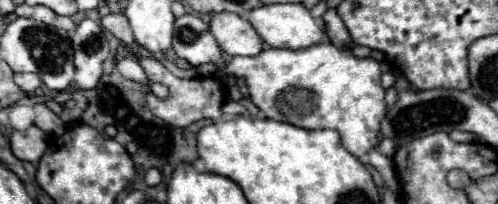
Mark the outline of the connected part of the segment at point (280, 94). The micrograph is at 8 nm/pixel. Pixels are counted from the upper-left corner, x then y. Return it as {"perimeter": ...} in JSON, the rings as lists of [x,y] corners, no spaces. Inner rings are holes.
{"perimeter":[[[325,42],[305,50],[265,48],[257,56],[235,56],[225,66],[223,72],[215,74],[223,80],[227,80],[227,76],[231,74],[245,78],[253,104],[259,110],[263,110],[265,116],[271,120],[295,124],[307,130],[319,130],[319,128],[337,130],[341,134],[343,146],[357,158],[367,154],[371,148],[379,144],[379,124],[385,118],[385,90],[381,86],[381,68],[379,62],[373,58],[353,56],[349,46],[337,48],[331,42]]]}

